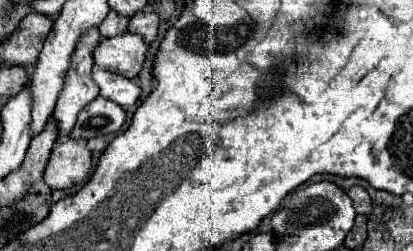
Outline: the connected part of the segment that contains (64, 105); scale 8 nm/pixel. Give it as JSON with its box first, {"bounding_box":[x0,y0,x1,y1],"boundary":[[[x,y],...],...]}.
{"bounding_box":[52,29,102,137],"boundary":[[[90,29],[78,47],[78,53],[74,53],[74,69],[70,69],[66,77],[66,89],[62,91],[62,97],[58,97],[58,105],[52,113],[60,137],[70,137],[78,113],[100,95],[100,89],[92,79],[94,47],[100,43],[100,39],[102,35],[96,29]]]}

